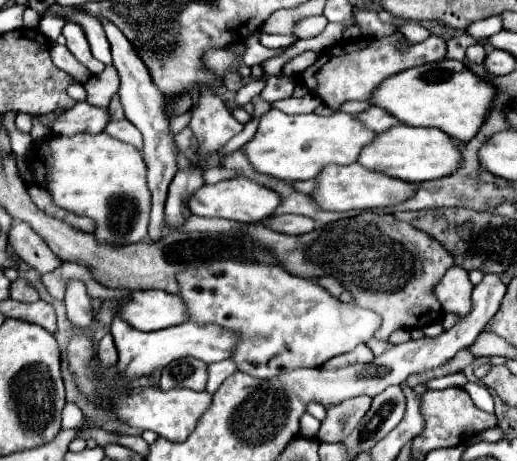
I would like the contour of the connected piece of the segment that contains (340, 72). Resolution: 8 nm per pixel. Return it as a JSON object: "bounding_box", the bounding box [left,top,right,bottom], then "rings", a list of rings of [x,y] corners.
{"bounding_box":[299,36,447,110],"rings":[[[429,36],[425,42],[415,44],[411,52],[401,54],[391,48],[389,38],[375,38],[375,40],[355,40],[355,42],[341,42],[325,52],[319,54],[317,62],[309,66],[303,74],[299,74],[299,82],[307,86],[315,96],[319,96],[331,110],[339,110],[339,106],[347,100],[369,100],[375,88],[389,76],[403,72],[411,66],[421,66],[427,62],[443,60],[447,54],[447,44],[439,36]]]}

